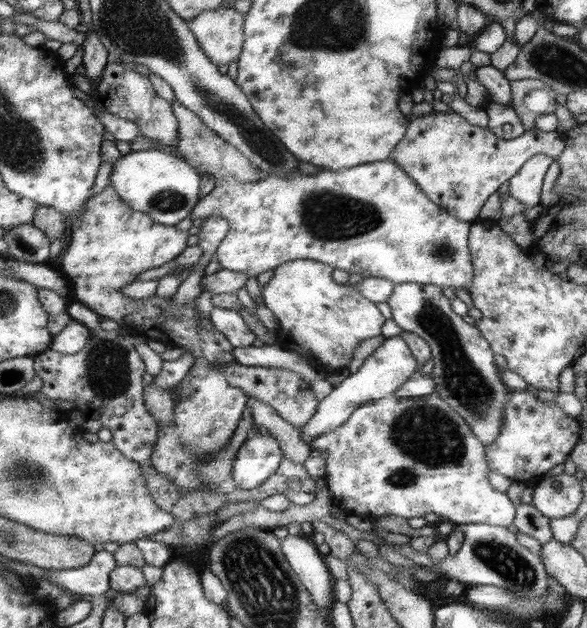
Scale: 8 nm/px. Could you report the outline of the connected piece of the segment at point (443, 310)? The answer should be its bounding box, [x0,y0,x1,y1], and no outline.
[385,283,508,445]

